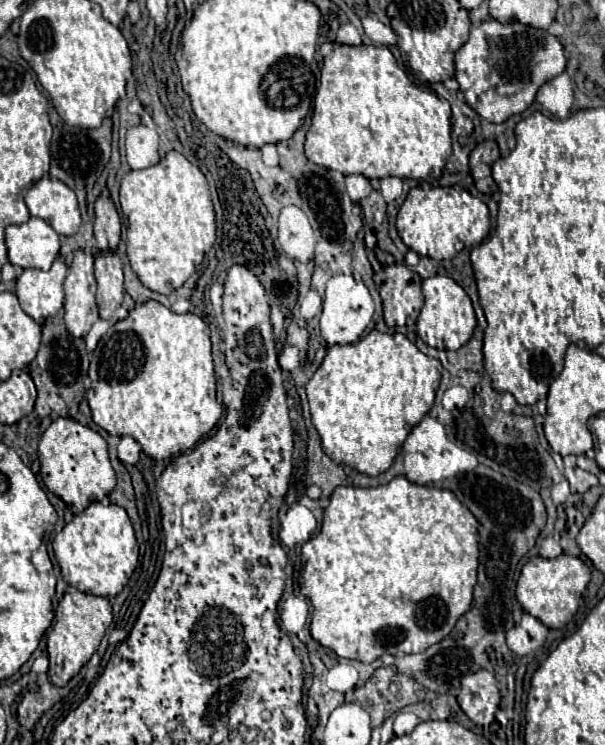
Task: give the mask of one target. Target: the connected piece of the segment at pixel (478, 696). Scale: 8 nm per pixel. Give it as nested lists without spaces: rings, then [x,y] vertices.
[[[487,670],[467,674],[461,680],[461,692],[457,700],[471,722],[479,726],[489,726],[495,720],[495,712],[501,702],[495,676]]]

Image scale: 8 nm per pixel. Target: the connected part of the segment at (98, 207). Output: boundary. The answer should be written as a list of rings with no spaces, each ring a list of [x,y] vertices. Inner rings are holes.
[[[101,194],[95,200],[95,240],[97,250],[115,250],[121,236],[121,220],[113,200]]]

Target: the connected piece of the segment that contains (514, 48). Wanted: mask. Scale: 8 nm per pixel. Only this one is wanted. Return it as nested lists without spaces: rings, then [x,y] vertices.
[[[481,22],[479,26],[471,28],[469,40],[455,54],[455,80],[459,82],[467,104],[479,116],[483,116],[485,120],[493,124],[501,124],[509,116],[525,112],[533,104],[537,90],[545,82],[559,76],[565,70],[565,64],[567,64],[567,58],[565,58],[563,46],[547,30],[537,30],[537,28],[519,24],[519,22],[509,22],[509,24],[495,24],[495,28],[487,32]]]

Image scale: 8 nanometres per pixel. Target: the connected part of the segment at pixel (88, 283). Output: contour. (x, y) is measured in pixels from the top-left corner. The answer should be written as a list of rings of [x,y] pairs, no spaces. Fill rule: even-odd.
[[[77,250],[73,264],[69,268],[67,280],[63,284],[65,292],[65,326],[75,338],[85,338],[91,326],[99,320],[95,304],[95,276],[93,276],[93,256]]]

